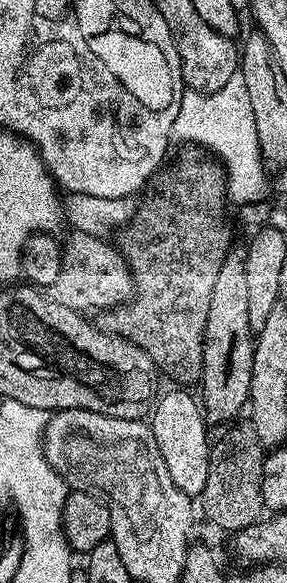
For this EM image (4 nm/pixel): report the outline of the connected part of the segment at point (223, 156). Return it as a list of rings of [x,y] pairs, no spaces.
[[[241,72],[234,74],[224,88],[216,88],[216,92],[211,94],[187,89],[180,100],[173,137],[177,141],[179,138],[182,142],[207,146],[211,155],[221,159],[225,170],[234,170],[234,182],[246,182],[246,186],[254,186],[254,182],[258,182],[258,166],[264,162],[264,155],[258,146],[256,120]]]

